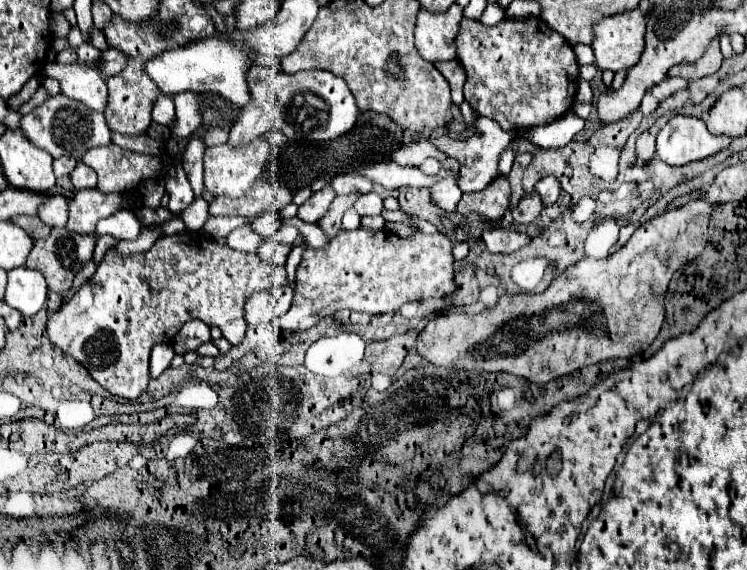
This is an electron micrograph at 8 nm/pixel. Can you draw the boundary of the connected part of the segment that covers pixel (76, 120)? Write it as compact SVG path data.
M63 94L47 98L41 106L31 110L19 120L19 132L27 136L27 140L43 150L47 150L53 158L59 156L75 156L81 158L87 150L97 146L107 146L111 142L111 130L101 112L93 112L85 108L85 104L77 104L77 100L69 100Z

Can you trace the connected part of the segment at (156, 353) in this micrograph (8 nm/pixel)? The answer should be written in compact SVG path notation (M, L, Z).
M155 344L149 354L149 376L157 378L171 364L173 356L175 352L169 344Z

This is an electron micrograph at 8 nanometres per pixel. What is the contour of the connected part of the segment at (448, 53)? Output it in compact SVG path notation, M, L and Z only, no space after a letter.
M453 4L445 14L433 14L419 10L417 28L415 28L415 46L419 54L429 62L453 60L457 28L463 18L463 8Z

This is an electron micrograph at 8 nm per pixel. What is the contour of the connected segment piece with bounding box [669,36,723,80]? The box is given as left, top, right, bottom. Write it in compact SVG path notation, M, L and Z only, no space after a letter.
M715 36L709 44L709 48L703 52L701 60L693 62L693 64L677 64L669 70L669 76L683 76L689 80L697 80L703 76L711 76L715 74L723 64L723 56L719 50L719 36Z

